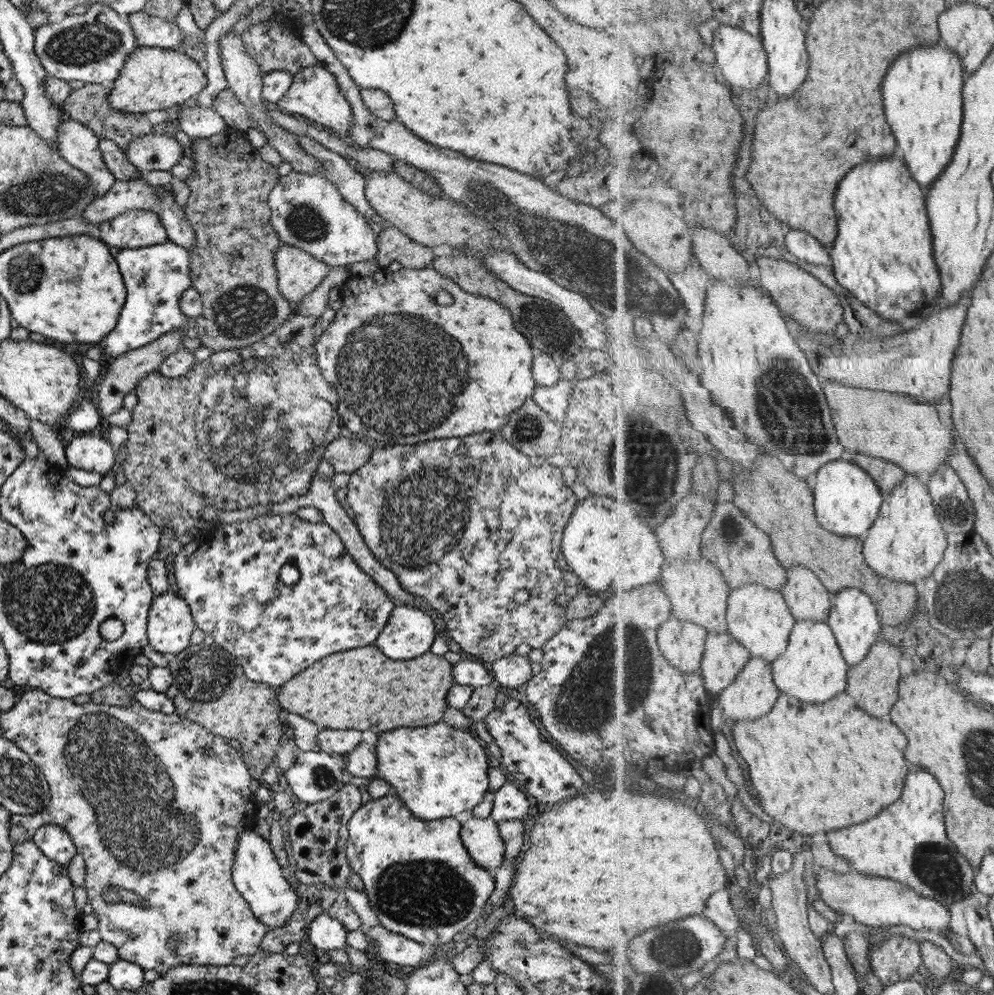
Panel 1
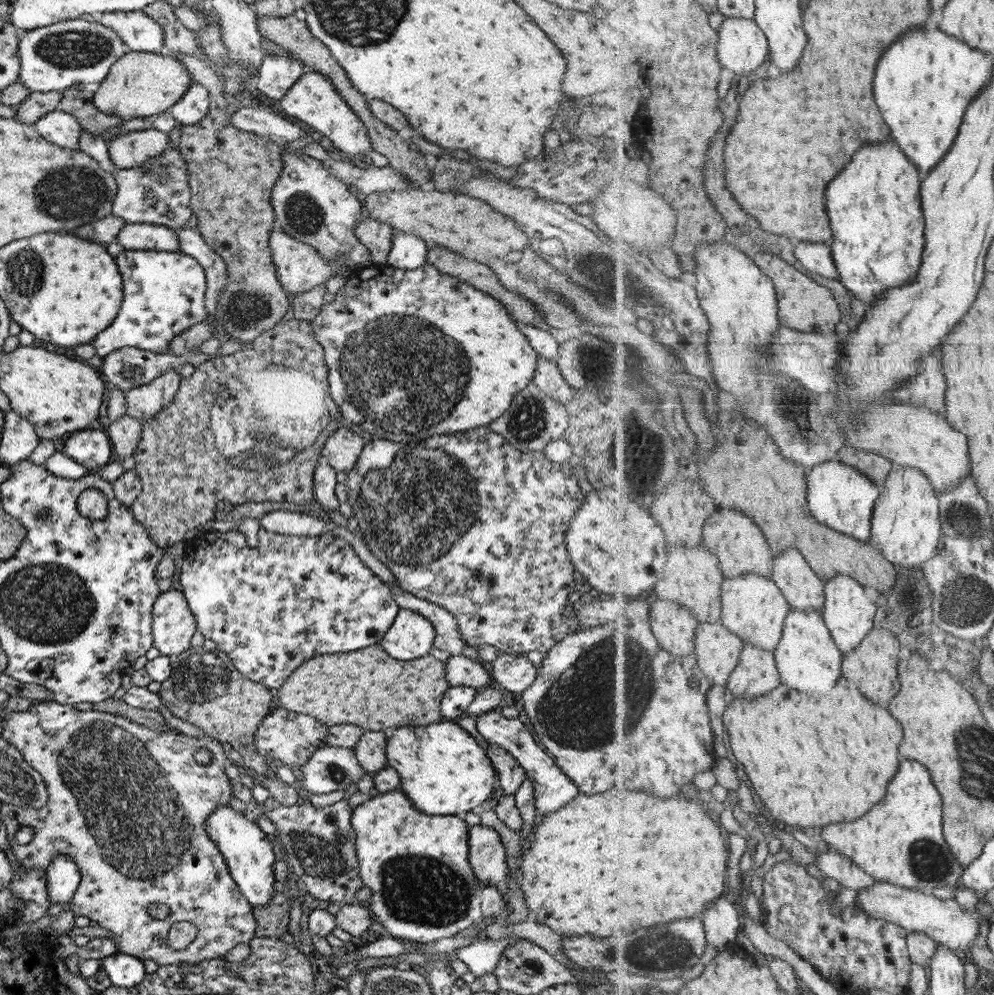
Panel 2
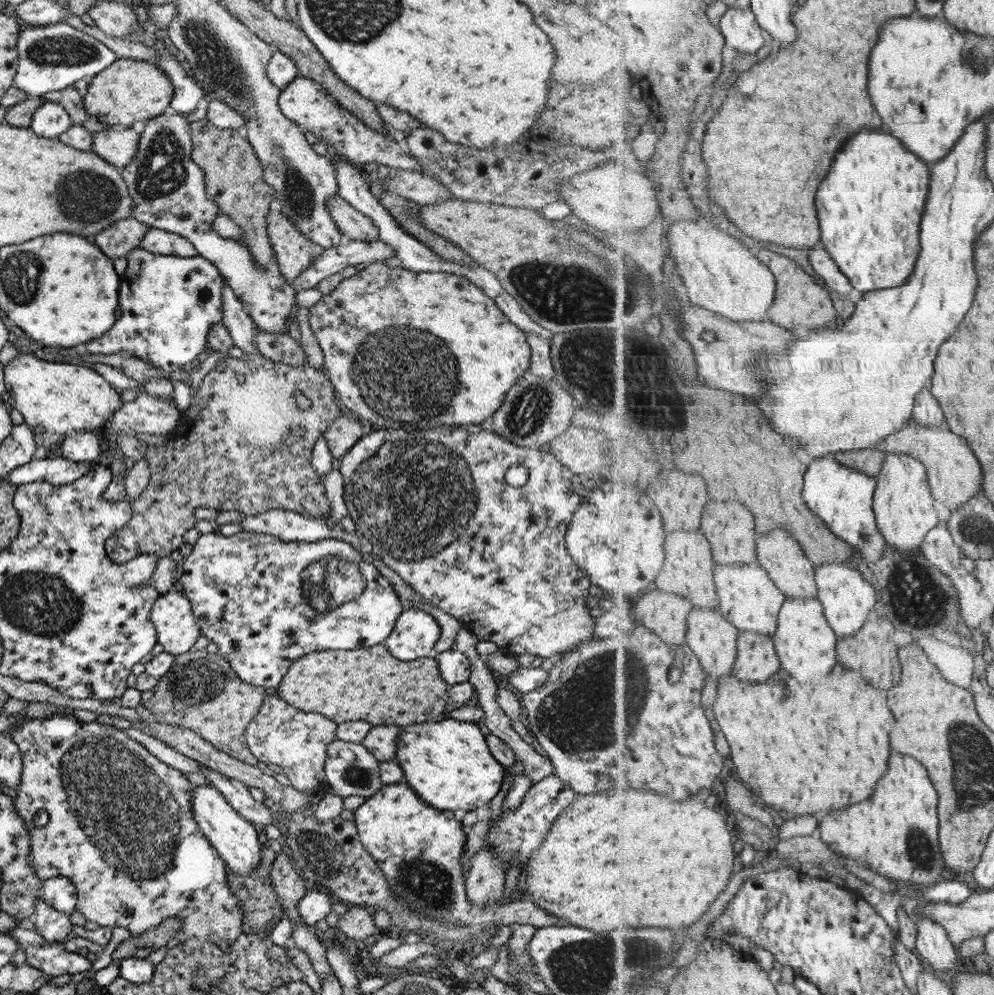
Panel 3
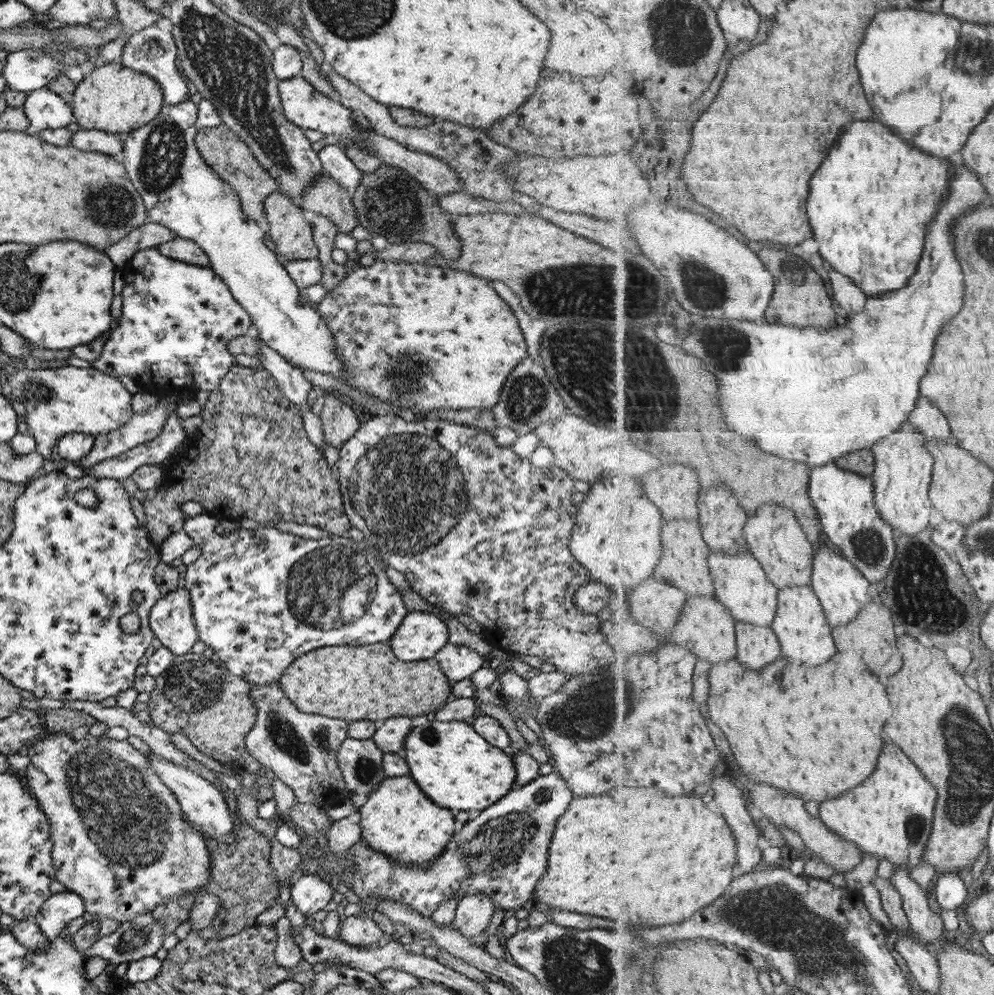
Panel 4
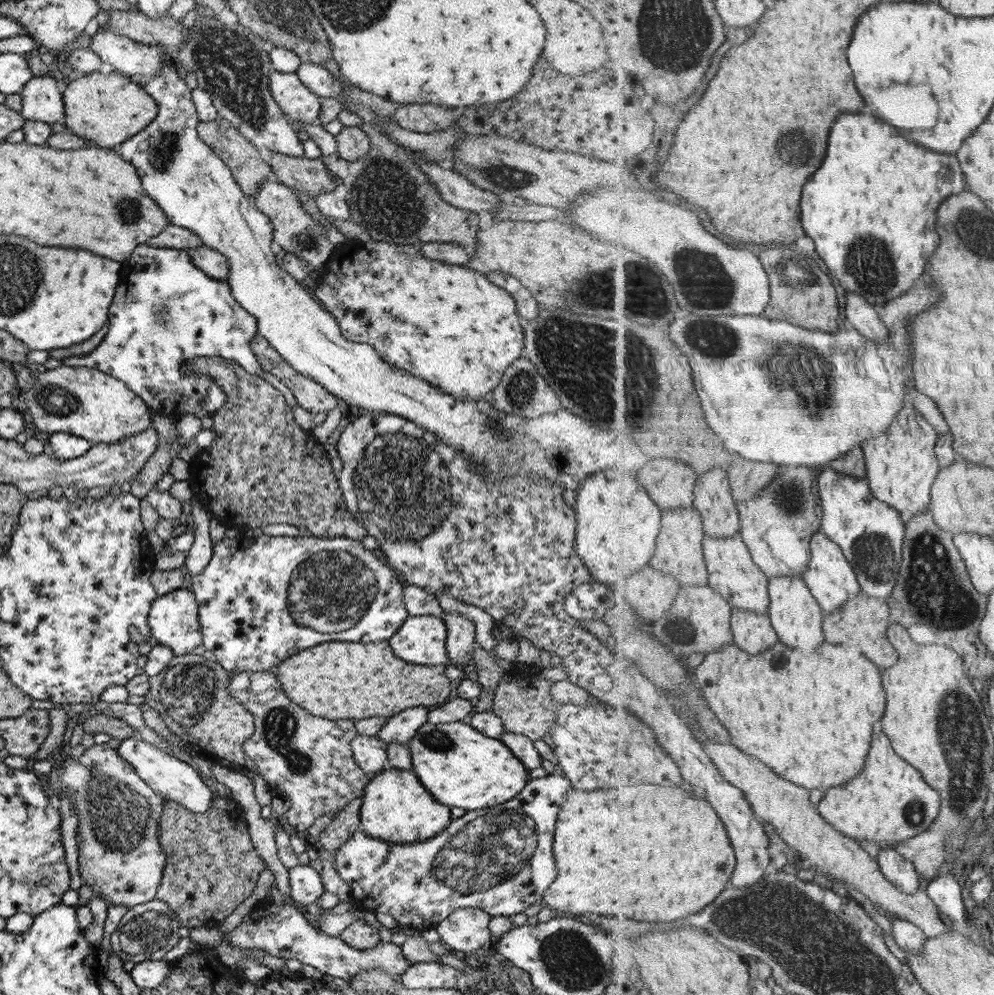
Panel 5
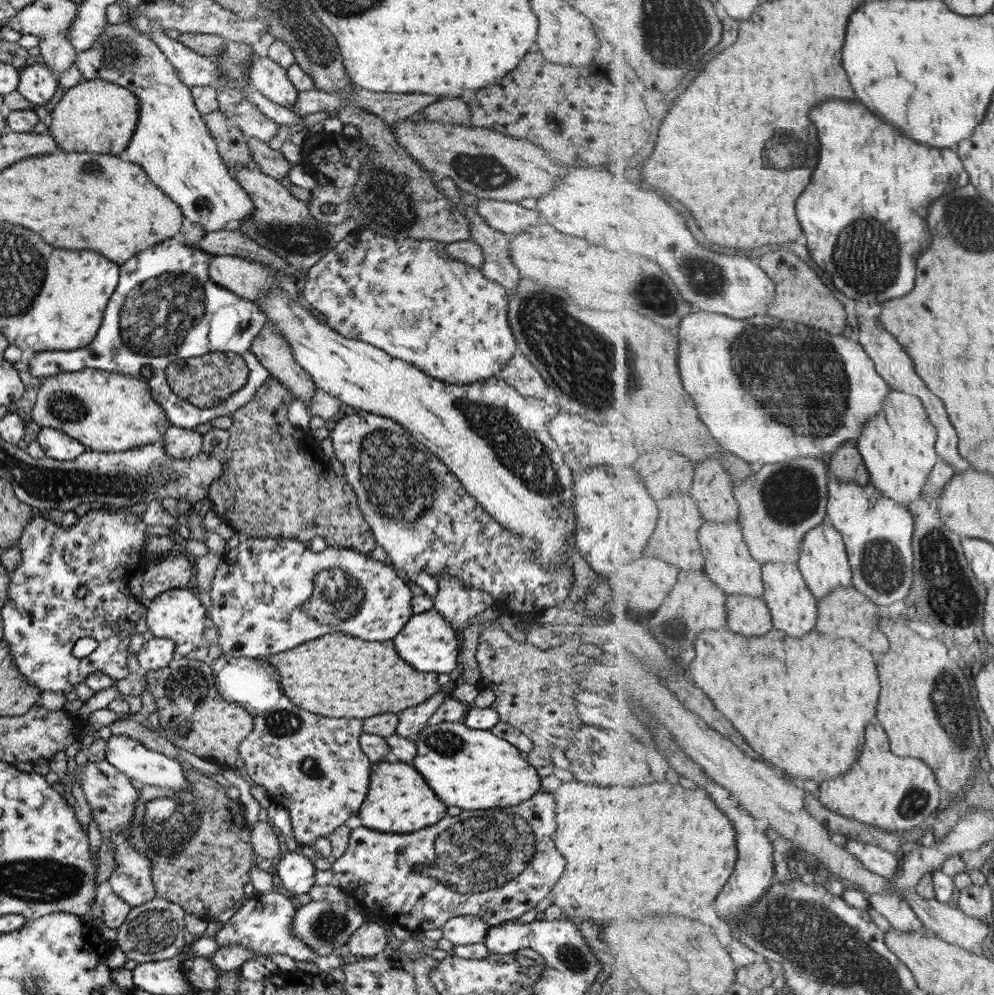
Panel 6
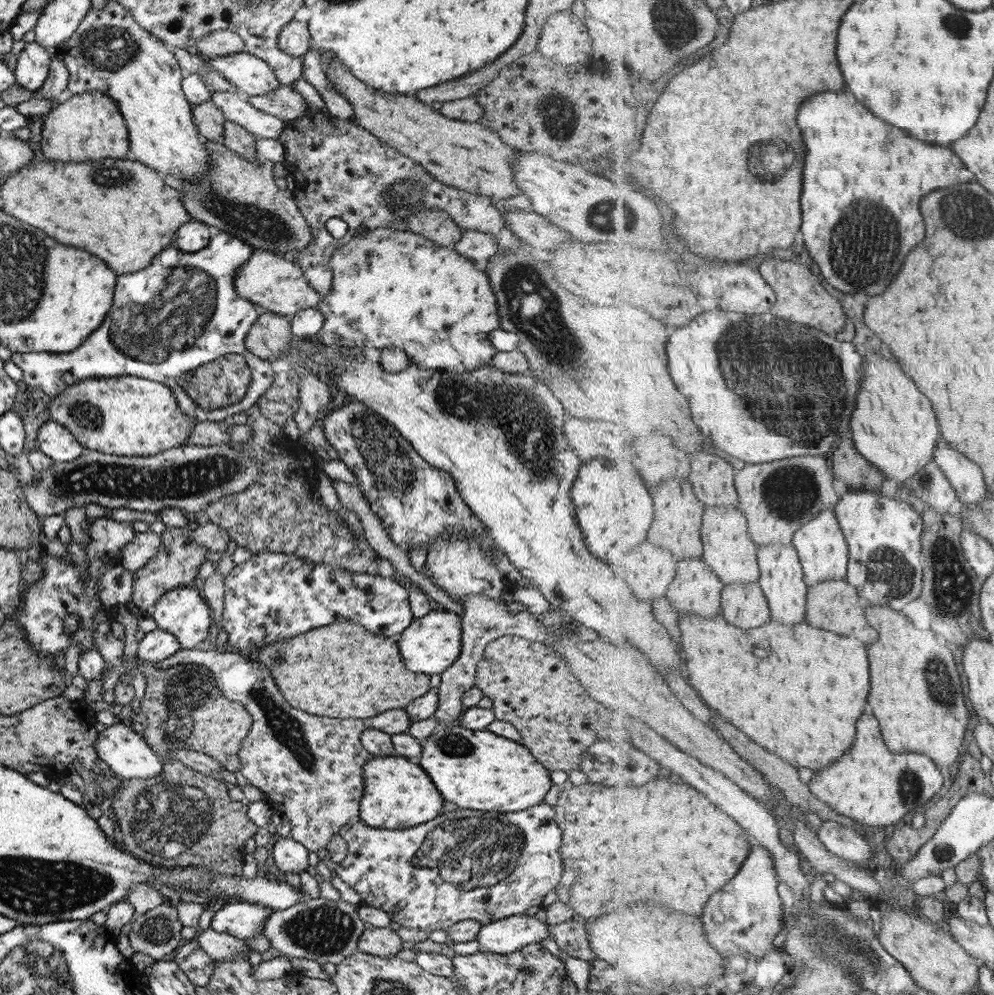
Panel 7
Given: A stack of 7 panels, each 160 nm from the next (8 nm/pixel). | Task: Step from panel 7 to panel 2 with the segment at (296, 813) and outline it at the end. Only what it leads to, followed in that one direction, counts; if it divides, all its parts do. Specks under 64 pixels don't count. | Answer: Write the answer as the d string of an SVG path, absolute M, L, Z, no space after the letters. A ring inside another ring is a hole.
M272 707L255 729L254 747L257 754L261 756L280 760L291 770L293 766L301 769L301 766L308 761L310 754L325 744L326 731L327 727L312 716L289 712L283 707Z

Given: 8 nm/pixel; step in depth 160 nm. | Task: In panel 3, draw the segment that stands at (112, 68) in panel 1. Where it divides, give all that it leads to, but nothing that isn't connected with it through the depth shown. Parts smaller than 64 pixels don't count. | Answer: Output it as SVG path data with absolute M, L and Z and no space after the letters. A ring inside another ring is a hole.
M67 22L52 25L26 26L16 40L18 65L12 86L31 97L41 97L47 92L58 91L72 85L76 80L89 81L106 66L119 59L95 33L87 33Z

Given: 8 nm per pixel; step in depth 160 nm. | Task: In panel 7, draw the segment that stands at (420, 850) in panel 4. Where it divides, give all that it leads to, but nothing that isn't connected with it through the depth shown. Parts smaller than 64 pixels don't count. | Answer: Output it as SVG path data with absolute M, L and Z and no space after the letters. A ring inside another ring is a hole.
M369 756L362 766L363 794L358 804L357 819L365 826L383 827L386 830L406 829L429 822L441 814L441 796L429 782L427 774L418 764L405 757Z

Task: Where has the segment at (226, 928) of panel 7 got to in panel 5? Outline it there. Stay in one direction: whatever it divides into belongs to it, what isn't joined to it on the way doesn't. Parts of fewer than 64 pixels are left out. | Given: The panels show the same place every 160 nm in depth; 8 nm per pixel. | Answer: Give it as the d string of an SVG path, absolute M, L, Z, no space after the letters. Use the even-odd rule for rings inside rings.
M261 901L248 914L243 916L241 923L226 934L224 940L233 948L260 948L265 954L283 959L293 959L302 965L309 965L324 975L348 979L365 970L385 970L387 974L401 975L409 965L401 954L400 946L388 943L379 943L367 950L357 950L347 946L339 936L327 936L319 932L311 919L303 915L303 909L298 909L283 902Z

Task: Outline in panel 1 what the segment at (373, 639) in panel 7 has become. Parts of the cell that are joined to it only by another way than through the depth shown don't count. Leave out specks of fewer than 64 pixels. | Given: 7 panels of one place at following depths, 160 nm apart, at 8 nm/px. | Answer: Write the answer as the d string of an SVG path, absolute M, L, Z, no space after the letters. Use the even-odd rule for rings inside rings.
M375 644L363 646L363 648L354 648L349 650L344 650L341 652L328 654L323 658L320 658L317 662L311 664L306 669L301 672L294 674L287 682L284 682L279 686L279 692L277 693L276 701L278 706L282 709L282 712L292 712L298 714L299 716L306 718L307 720L313 722L319 728L329 729L329 730L341 730L343 728L355 728L355 730L369 730L373 726L377 726L377 732L385 732L385 730L391 730L391 728L399 728L399 726L429 726L429 724L435 724L441 720L441 716L446 709L446 692L450 689L450 686L454 683L454 678L452 677L452 666L443 655L436 655L429 651L421 654L419 658L413 658L413 660L403 660L403 662L398 660L391 660L390 658L385 658L385 655L375 646Z

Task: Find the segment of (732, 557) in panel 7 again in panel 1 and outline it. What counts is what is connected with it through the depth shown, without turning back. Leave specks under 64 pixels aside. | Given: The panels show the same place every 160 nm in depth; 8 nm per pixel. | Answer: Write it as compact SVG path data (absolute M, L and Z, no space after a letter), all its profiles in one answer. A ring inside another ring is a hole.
M762 584L743 585L733 590L735 594L731 594L727 611L727 632L742 642L753 657L761 657L772 663L777 661L786 652L791 633L798 624L784 594Z

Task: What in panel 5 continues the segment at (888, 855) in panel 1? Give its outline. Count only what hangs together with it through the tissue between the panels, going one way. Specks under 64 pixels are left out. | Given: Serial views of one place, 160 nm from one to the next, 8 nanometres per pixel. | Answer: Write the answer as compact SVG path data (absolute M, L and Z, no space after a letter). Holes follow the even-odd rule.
M875 726L875 742L867 756L867 770L853 782L847 782L847 786L829 790L820 800L818 810L827 822L846 836L872 841L880 850L893 850L895 845L929 831L941 806L940 792L923 778L922 771L897 756L881 726Z

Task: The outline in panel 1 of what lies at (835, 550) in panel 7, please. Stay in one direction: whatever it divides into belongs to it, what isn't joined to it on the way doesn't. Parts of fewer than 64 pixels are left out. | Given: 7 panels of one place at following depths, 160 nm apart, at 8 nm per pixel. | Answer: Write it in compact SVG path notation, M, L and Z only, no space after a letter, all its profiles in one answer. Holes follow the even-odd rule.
M858 588L843 589L833 594L831 607L827 623L834 630L839 646L842 647L843 656L849 666L857 666L870 653L871 647L877 642L875 640L877 640L879 632L887 633L881 628L883 625L879 616L881 607L874 603L870 595Z

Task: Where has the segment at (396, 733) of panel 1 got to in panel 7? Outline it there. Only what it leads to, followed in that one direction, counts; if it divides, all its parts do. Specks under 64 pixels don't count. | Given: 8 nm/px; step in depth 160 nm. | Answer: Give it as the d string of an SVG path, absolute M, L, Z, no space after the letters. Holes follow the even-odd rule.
M452 723L449 725L437 726L431 733L423 737L425 742L421 744L422 751L420 752L418 765L425 770L425 774L431 778L431 782L435 784L435 788L439 790L441 798L447 800L447 802L453 802L457 804L459 808L469 808L469 810L480 810L480 811L495 811L496 813L509 813L509 812L519 812L520 810L527 810L531 806L535 806L543 801L543 796L545 792L549 790L549 787L552 785L549 780L549 771L546 768L543 768L541 764L538 763L533 758L533 755L524 747L524 745L519 744L518 742L513 742L508 738L500 737L499 735L493 734L492 732L483 730L469 730L463 728L459 723Z

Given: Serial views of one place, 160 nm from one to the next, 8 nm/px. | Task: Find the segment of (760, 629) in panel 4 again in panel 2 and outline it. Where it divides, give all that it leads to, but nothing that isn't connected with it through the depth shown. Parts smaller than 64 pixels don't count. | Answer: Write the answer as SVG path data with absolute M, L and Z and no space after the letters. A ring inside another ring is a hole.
M745 642L740 663L731 673L726 687L729 695L754 699L762 697L781 684L776 656L755 644Z

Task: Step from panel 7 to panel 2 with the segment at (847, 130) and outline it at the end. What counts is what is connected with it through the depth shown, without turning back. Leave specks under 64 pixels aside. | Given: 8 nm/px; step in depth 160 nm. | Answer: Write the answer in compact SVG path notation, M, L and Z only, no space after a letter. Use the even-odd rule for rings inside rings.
M896 140L863 146L855 162L826 188L826 209L834 241L830 244L839 280L860 302L873 304L886 290L917 281L926 249L922 175Z

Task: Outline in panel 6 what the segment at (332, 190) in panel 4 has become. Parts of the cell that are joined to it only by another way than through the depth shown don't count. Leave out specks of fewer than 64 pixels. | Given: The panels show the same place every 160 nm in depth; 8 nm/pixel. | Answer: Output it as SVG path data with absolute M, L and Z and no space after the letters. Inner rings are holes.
M251 137L245 139L254 167L263 174L279 180L285 177L287 171L295 165L295 163L285 160L280 151L270 150L264 142Z

